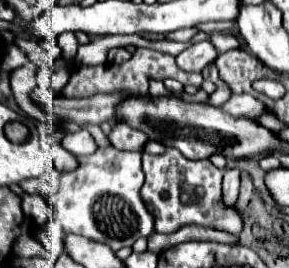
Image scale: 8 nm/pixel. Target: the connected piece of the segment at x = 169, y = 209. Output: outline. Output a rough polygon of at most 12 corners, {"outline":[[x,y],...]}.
{"outline":[[182,153],[142,155],[158,233],[202,225],[238,235],[222,171]]}

